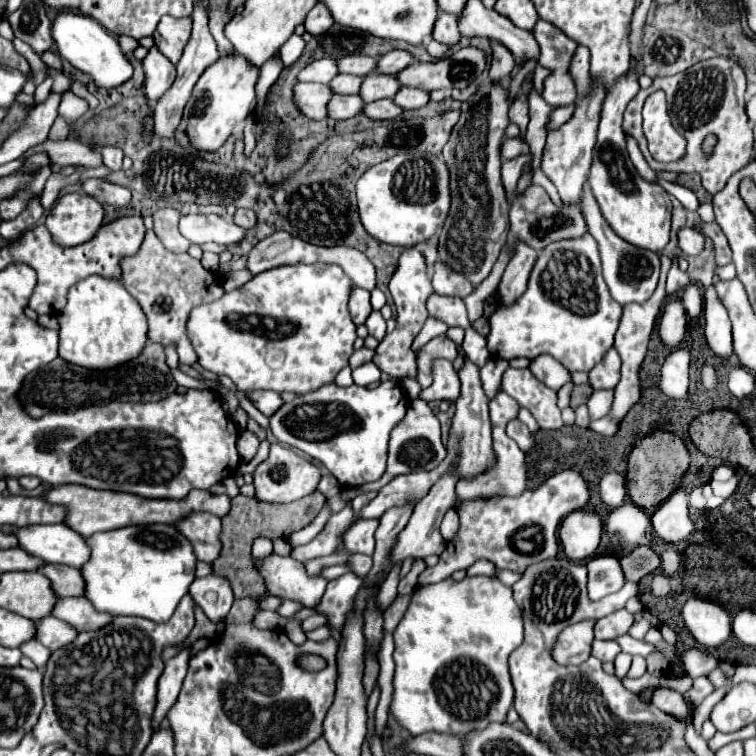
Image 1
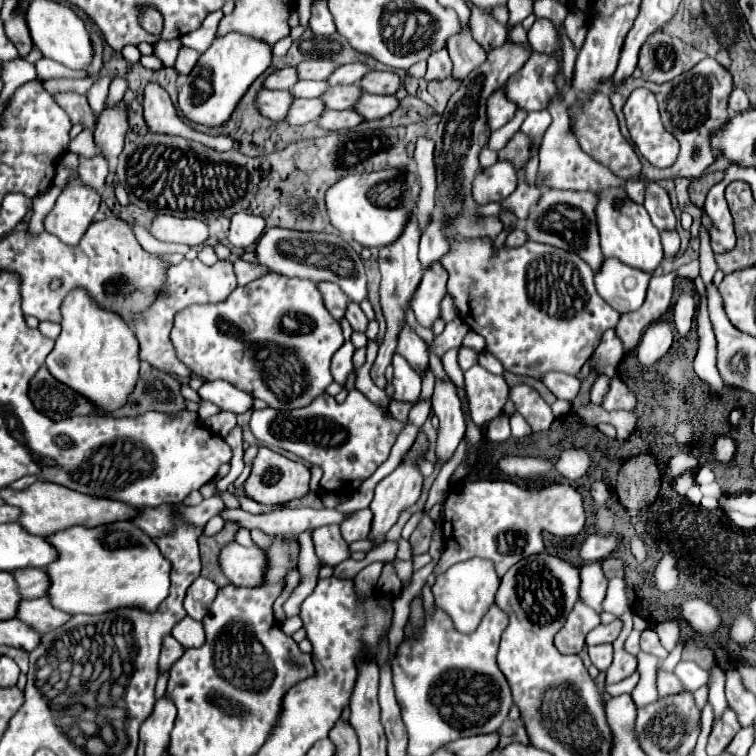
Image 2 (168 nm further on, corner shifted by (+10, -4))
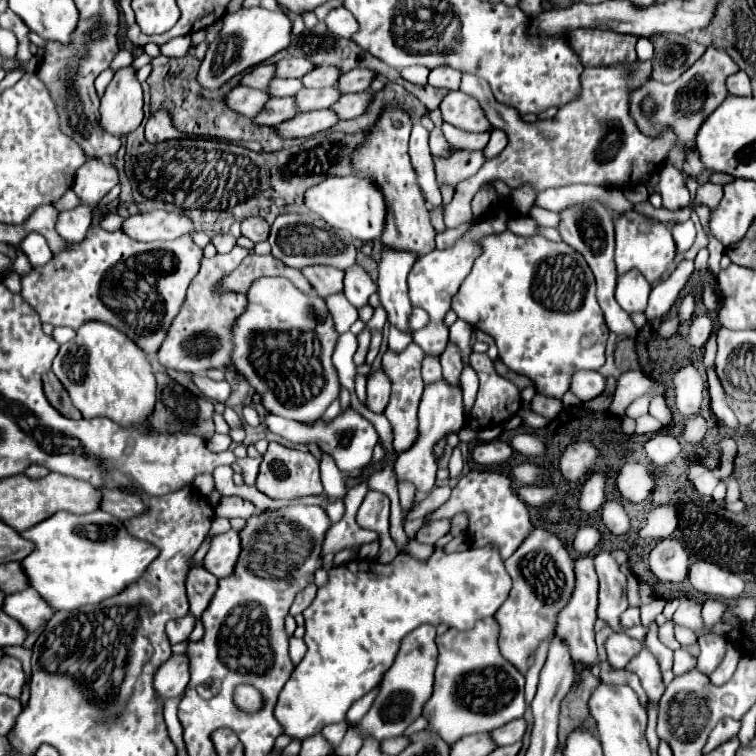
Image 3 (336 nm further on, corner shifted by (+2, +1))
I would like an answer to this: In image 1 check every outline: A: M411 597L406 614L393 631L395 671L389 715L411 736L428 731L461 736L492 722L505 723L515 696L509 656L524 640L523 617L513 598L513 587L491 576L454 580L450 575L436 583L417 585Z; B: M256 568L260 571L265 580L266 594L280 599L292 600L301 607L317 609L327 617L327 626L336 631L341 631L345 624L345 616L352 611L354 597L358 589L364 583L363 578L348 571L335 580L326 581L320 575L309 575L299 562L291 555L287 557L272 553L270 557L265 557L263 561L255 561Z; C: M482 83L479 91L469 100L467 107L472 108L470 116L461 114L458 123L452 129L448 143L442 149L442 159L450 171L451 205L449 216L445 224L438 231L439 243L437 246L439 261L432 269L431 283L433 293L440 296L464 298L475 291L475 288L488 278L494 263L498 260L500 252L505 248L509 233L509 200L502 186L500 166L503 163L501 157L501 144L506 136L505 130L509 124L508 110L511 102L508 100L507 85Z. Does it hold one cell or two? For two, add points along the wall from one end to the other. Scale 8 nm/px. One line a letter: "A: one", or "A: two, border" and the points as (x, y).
A: one
B: two, border (328, 581), (322, 595), (317, 608)
C: two, border (439, 261), (452, 270), (460, 272), (474, 289)

